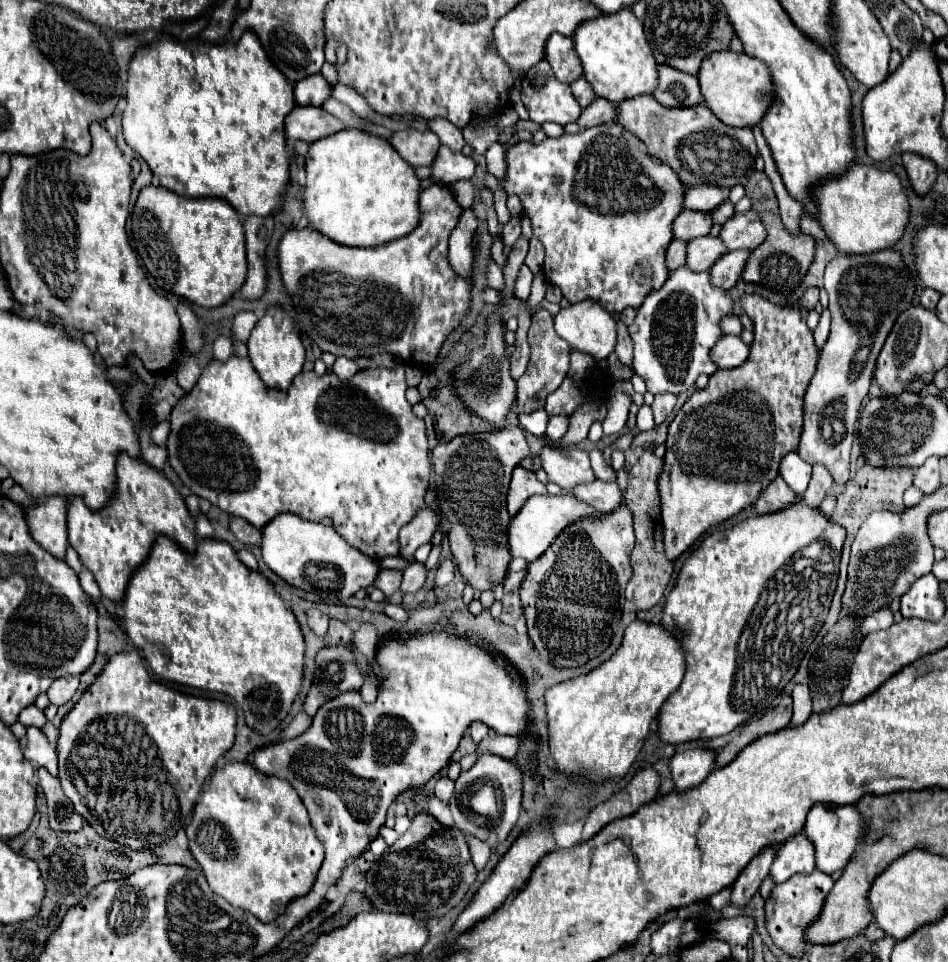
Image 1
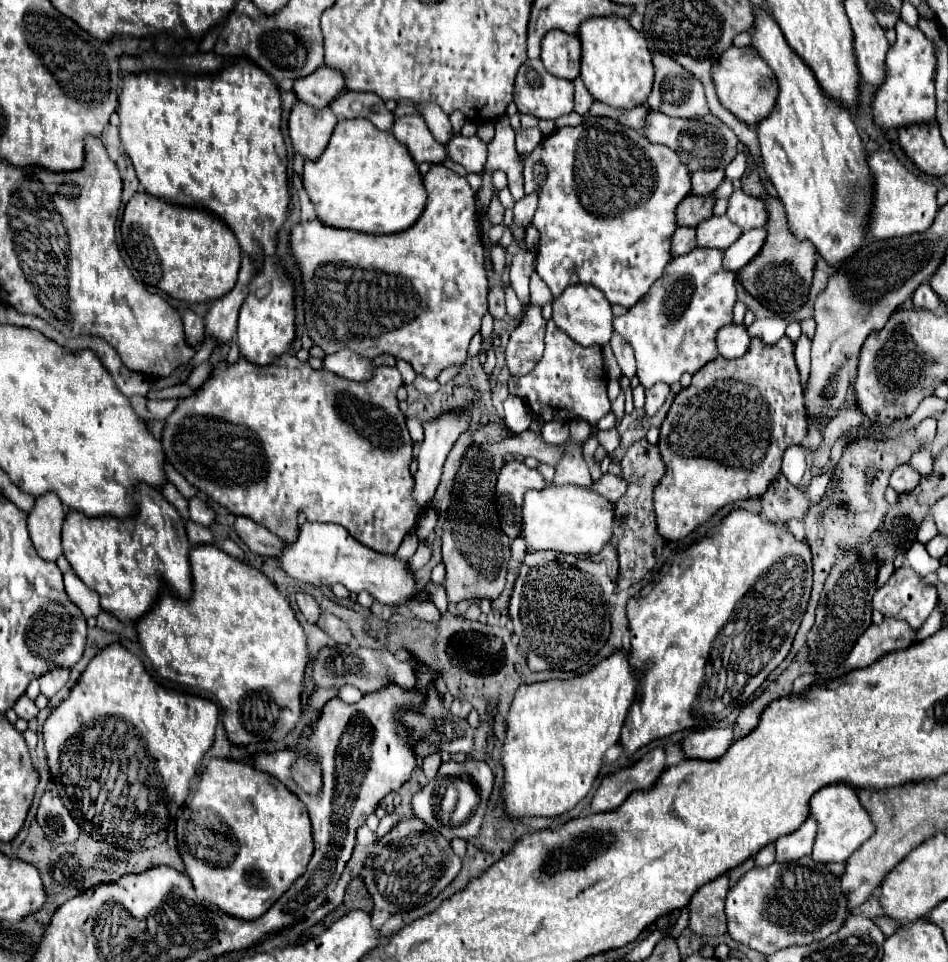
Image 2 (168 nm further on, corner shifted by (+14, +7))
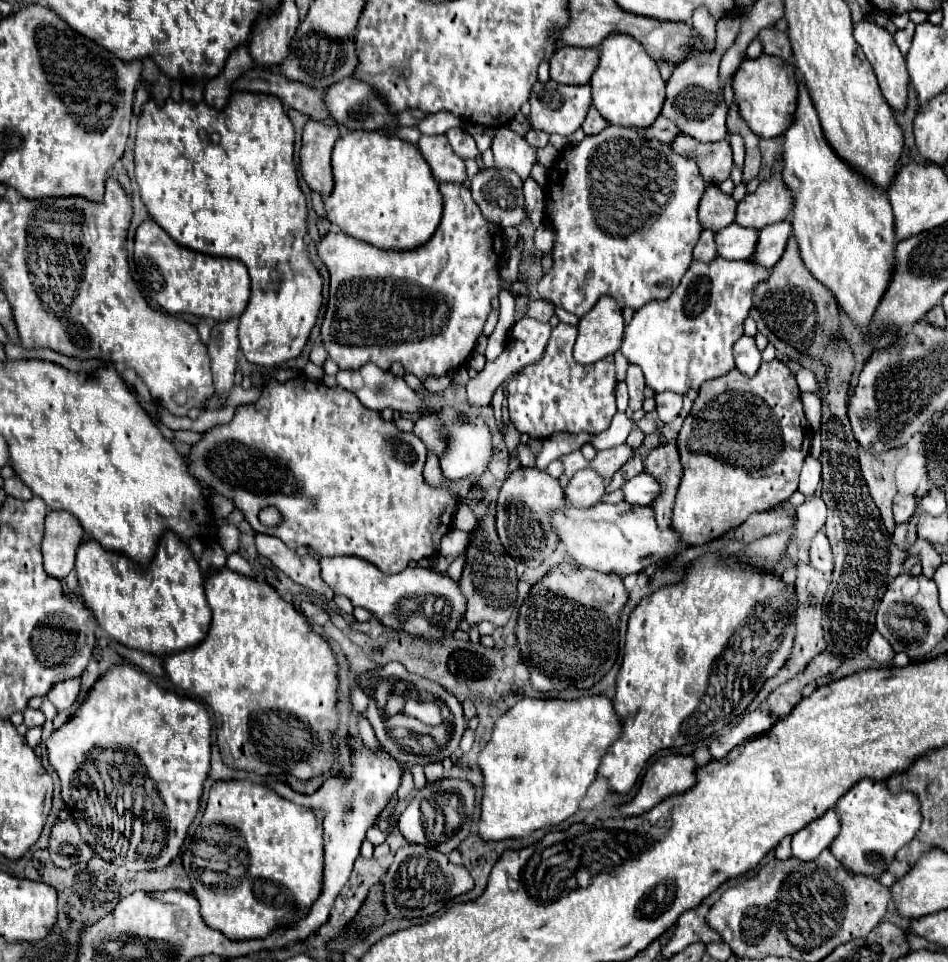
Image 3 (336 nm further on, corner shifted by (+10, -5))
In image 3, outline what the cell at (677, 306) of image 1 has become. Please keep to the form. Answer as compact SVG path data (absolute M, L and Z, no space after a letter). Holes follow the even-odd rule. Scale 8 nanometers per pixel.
M722 256L712 262L694 260L684 274L680 286L670 294L668 300L654 300L640 310L634 312L632 322L626 326L626 336L622 342L624 356L642 368L646 376L646 384L658 394L664 390L672 390L678 394L686 394L690 388L698 390L702 382L724 376L734 370L732 346L744 334L744 320L752 308L754 288L770 276L768 268L762 268L754 260L726 260Z

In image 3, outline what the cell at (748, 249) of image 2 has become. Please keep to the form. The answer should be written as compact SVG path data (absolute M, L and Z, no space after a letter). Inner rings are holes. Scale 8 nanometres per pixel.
M782 220L778 224L768 224L766 228L760 230L760 238L758 238L758 248L752 260L756 260L758 264L772 268L776 266L776 262L782 258L782 252L786 248L788 238L792 236L792 224L790 220Z

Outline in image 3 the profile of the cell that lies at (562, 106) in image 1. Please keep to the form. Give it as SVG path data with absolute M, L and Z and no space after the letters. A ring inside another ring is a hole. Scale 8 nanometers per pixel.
M550 80L546 84L536 82L532 88L530 106L532 106L532 112L530 112L532 128L544 130L548 134L570 136L572 132L576 132L582 126L582 120L586 118L586 112L592 106L590 84L586 84L586 86L564 86L564 84L556 84L554 80Z

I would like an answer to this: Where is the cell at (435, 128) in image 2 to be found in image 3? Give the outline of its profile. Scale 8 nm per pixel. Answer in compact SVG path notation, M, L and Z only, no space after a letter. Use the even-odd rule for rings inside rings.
M450 128L450 130L446 130L446 138L450 140L450 146L454 148L454 152L458 156L462 156L464 160L478 156L478 148L474 144L474 138L468 132L464 132L462 128Z

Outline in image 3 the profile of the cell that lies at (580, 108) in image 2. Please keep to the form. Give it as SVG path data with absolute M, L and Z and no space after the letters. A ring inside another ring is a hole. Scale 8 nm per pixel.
M592 106L590 112L588 112L588 116L586 116L586 120L584 120L584 124L582 124L584 134L586 134L586 136L598 134L598 132L602 132L606 126L608 126L608 122L606 122L606 120L600 116L600 112Z

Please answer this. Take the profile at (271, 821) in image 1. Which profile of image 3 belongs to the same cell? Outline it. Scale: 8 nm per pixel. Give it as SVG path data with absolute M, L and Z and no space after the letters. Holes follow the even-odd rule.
M250 780L216 782L192 840L192 852L182 852L182 862L192 882L192 892L200 902L200 914L208 926L218 928L230 940L266 938L268 932L294 926L306 918L306 912L322 894L324 844L318 816L314 810L278 796L264 784Z

